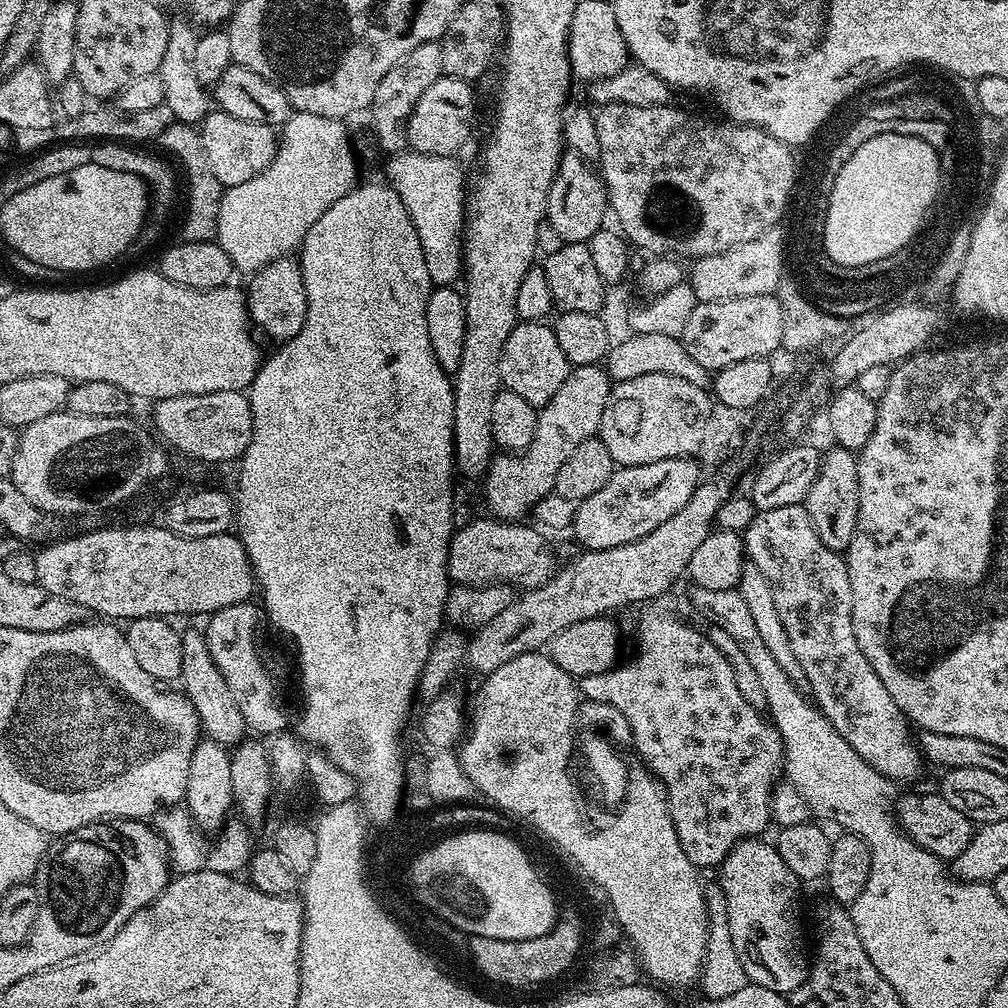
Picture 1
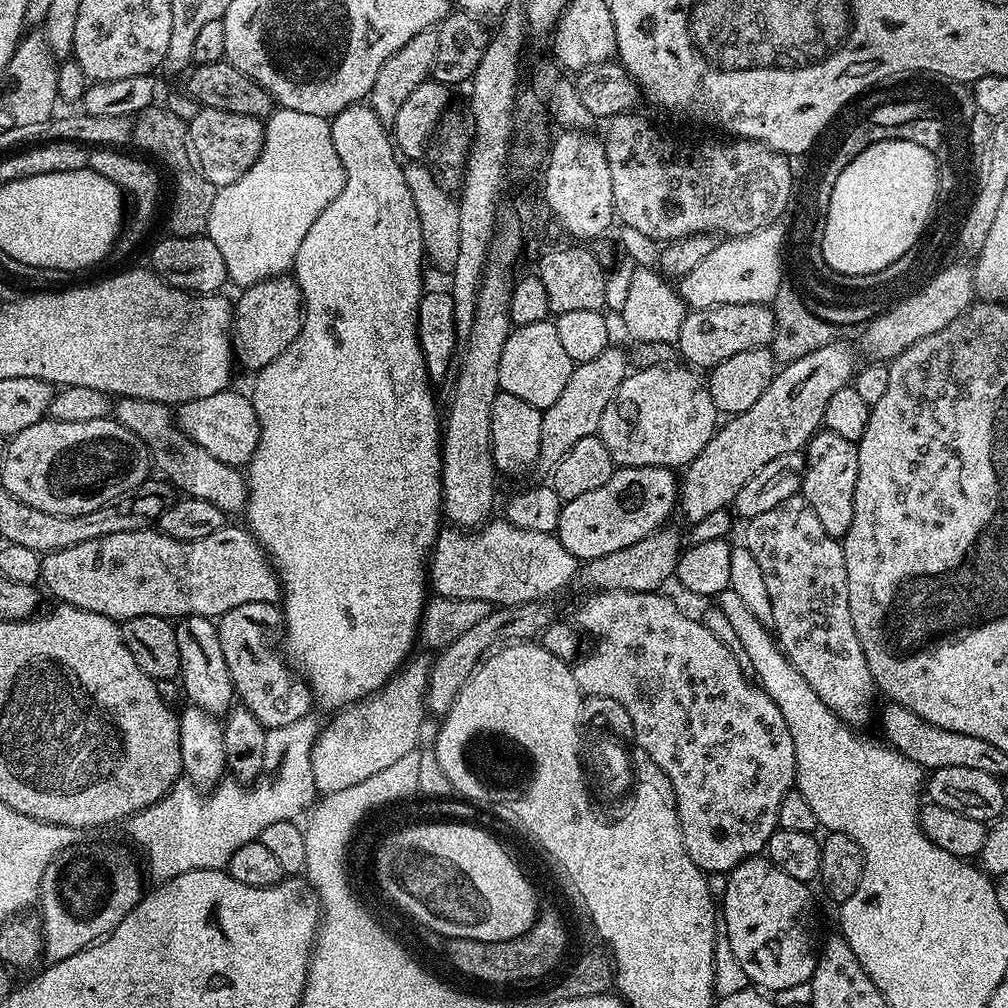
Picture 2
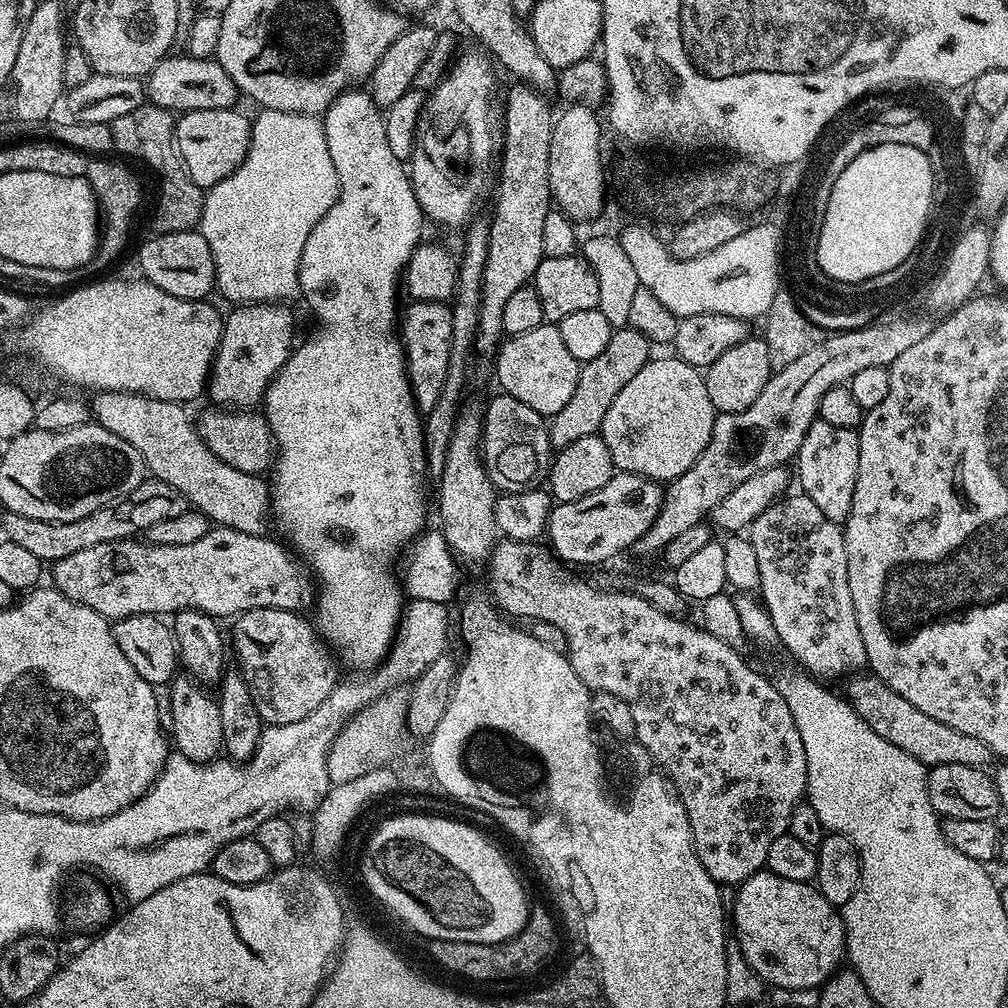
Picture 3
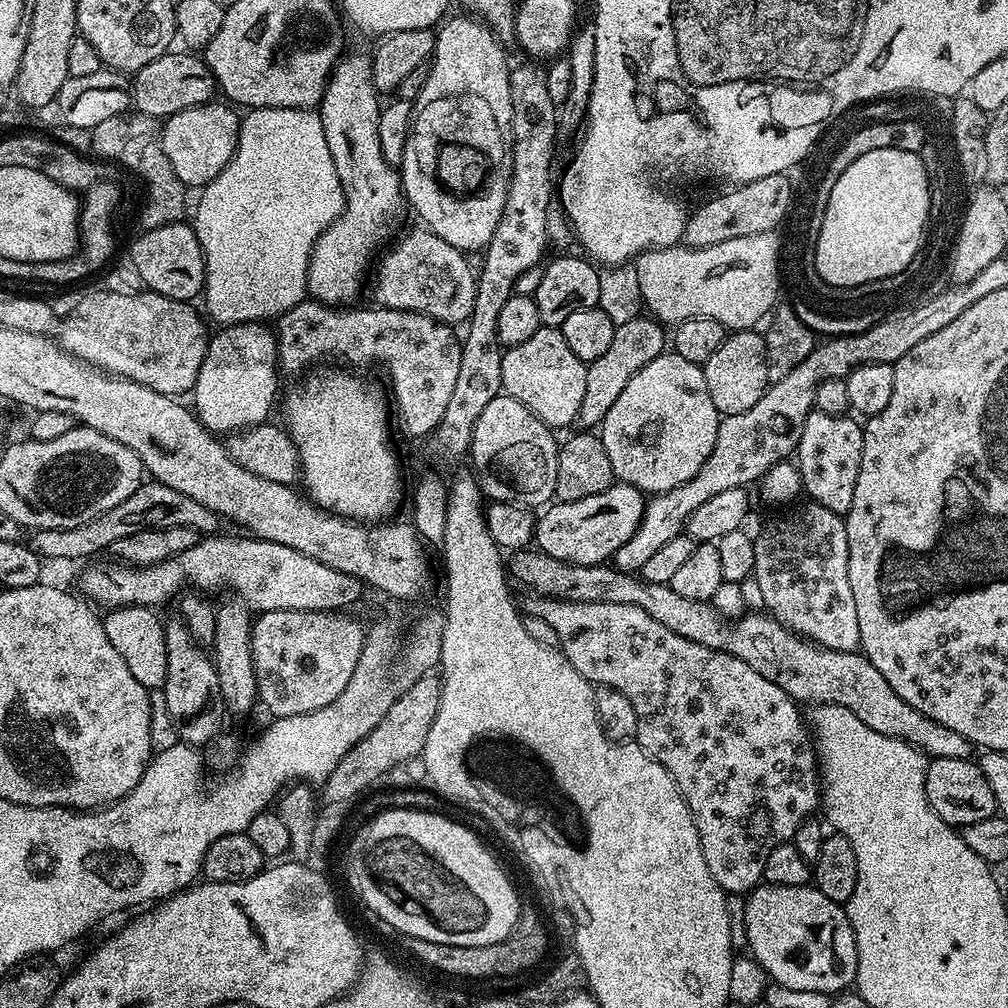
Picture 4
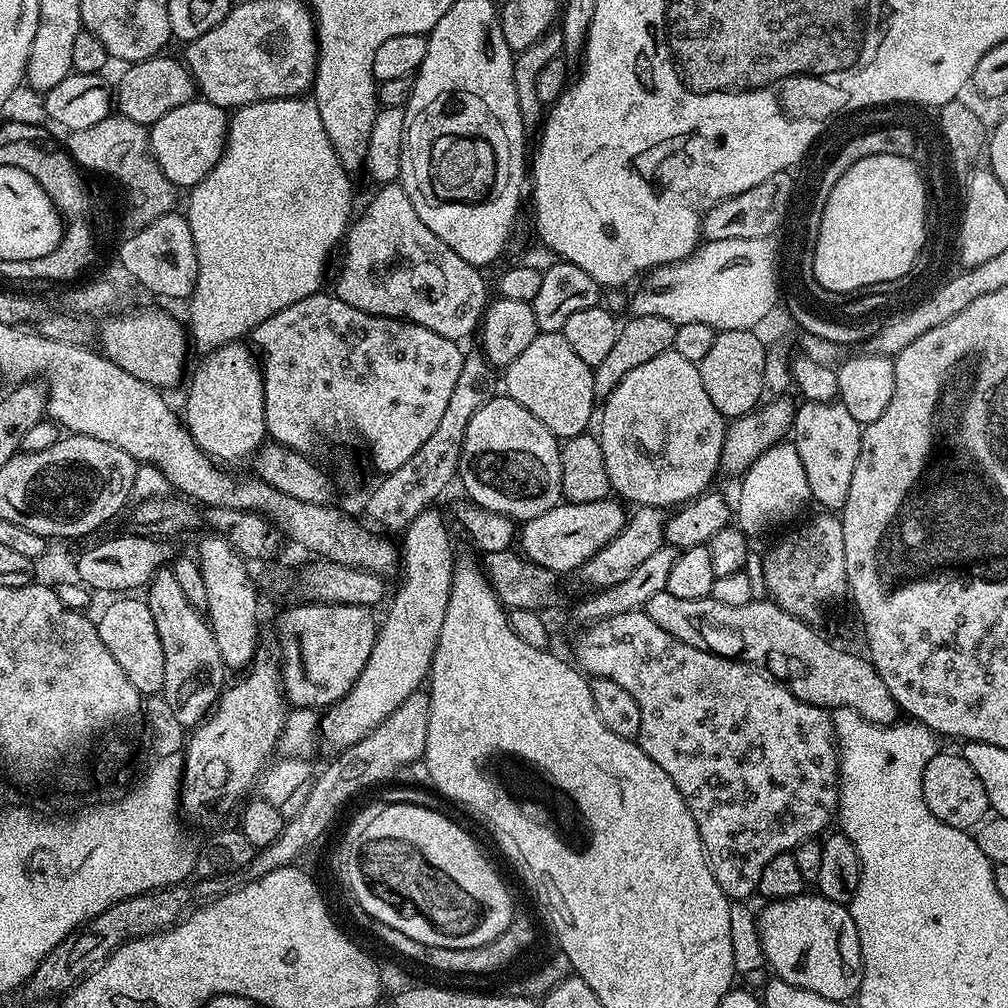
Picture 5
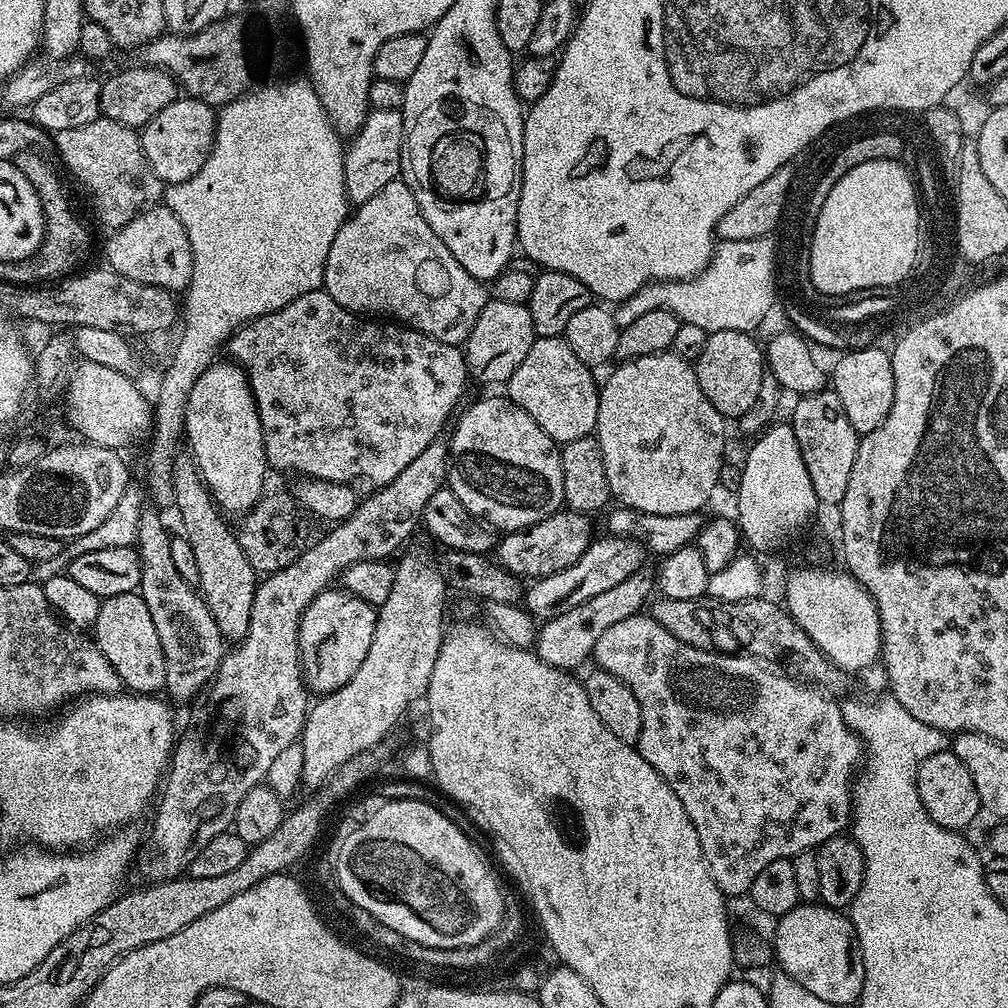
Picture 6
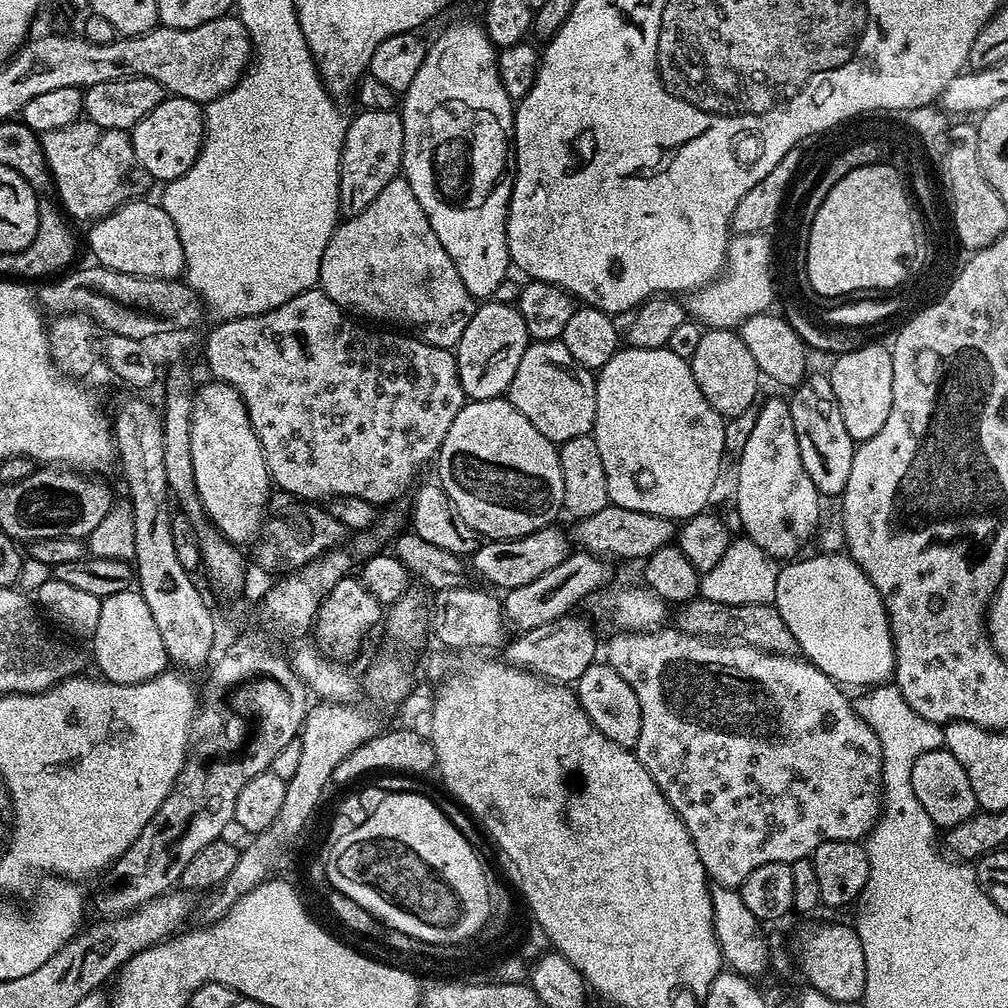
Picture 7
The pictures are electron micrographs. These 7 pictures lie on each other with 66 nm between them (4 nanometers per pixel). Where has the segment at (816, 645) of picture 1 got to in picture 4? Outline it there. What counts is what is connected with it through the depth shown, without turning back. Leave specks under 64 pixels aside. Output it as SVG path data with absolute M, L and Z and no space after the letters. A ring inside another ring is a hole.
M805 503L805 508L772 520L754 536L754 570L758 586L762 590L762 602L767 615L799 636L805 636L815 644L839 652L859 649L858 610L854 610L854 593L850 591L850 566L848 565L848 539L845 517L826 510L826 506Z

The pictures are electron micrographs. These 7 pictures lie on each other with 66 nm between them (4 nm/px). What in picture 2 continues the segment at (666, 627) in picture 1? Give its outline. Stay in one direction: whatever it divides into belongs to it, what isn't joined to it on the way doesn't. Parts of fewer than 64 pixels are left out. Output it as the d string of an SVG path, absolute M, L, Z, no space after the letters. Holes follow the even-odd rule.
M612 590L610 592L593 591L580 604L576 612L574 624L581 633L589 632L596 639L596 645L589 656L581 655L571 665L574 682L578 682L584 696L597 696L598 698L614 698L630 714L630 722L634 722L634 744L644 751L643 755L660 767L662 774L670 782L673 794L676 795L676 813L678 822L682 826L682 842L686 846L686 854L705 874L721 872L727 874L737 868L743 860L751 856L761 855L767 849L770 838L780 827L780 811L782 798L796 788L796 755L794 754L794 738L790 738L790 726L786 726L786 718L782 718L782 710L774 704L774 698L766 694L759 683L750 679L749 673L738 666L736 656L699 619L687 616L670 597L664 596L663 591L658 592L627 592L626 590Z

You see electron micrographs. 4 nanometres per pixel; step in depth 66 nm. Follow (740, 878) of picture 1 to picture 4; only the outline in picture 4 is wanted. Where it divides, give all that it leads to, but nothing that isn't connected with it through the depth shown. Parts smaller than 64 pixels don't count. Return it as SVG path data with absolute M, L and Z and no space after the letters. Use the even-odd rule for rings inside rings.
M759 883L751 892L747 893L744 904L744 936L748 939L748 948L753 960L764 968L764 975L773 984L781 984L790 990L820 991L827 994L840 994L851 989L856 983L856 971L858 970L858 946L854 938L854 930L850 926L850 918L847 911L841 905L835 904L826 894L822 894L811 883L802 886L778 886L777 884Z

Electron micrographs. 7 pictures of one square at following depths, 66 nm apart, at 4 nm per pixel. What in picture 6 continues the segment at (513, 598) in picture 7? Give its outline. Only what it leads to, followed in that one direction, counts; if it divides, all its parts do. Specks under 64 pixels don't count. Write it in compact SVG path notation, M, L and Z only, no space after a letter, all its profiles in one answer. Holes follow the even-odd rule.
M604 534L604 537L593 539L588 549L566 570L558 570L549 576L542 576L531 581L527 585L522 596L523 607L529 615L536 617L537 621L543 622L570 610L574 606L582 606L582 602L590 602L594 594L603 594L618 582L626 582L630 574L634 574L639 568L645 567L646 549L643 544L631 540L628 536L614 536Z

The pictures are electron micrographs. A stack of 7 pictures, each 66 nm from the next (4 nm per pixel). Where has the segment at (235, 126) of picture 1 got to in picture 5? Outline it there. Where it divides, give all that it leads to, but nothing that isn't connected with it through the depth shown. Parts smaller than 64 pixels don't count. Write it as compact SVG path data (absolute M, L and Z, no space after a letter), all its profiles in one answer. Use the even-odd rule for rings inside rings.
M197 98L182 106L174 106L174 110L166 110L166 114L158 118L158 122L150 125L149 149L162 174L166 174L166 178L170 178L177 189L190 190L195 184L202 182L206 174L210 174L210 170L214 170L228 141L229 119L229 113L225 109Z

